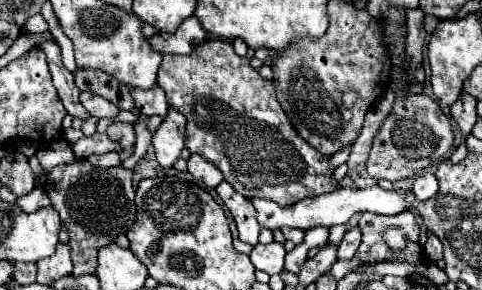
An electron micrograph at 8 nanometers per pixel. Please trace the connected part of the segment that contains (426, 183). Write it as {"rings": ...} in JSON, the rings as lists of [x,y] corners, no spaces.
{"rings":[[[424,171],[422,175],[416,175],[414,177],[414,185],[412,185],[412,191],[416,195],[416,199],[420,201],[428,201],[430,197],[434,197],[438,193],[438,181],[432,173]]]}

